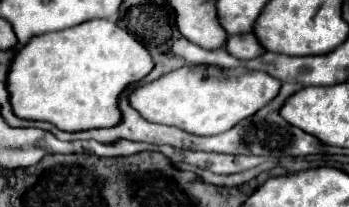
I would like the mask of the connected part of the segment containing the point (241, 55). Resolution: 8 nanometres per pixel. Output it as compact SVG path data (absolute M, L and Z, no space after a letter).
M249 32L249 34L235 34L235 36L227 36L225 40L225 50L239 58L239 60L251 60L251 58L257 58L259 54L263 54L265 50L259 46L257 38Z

